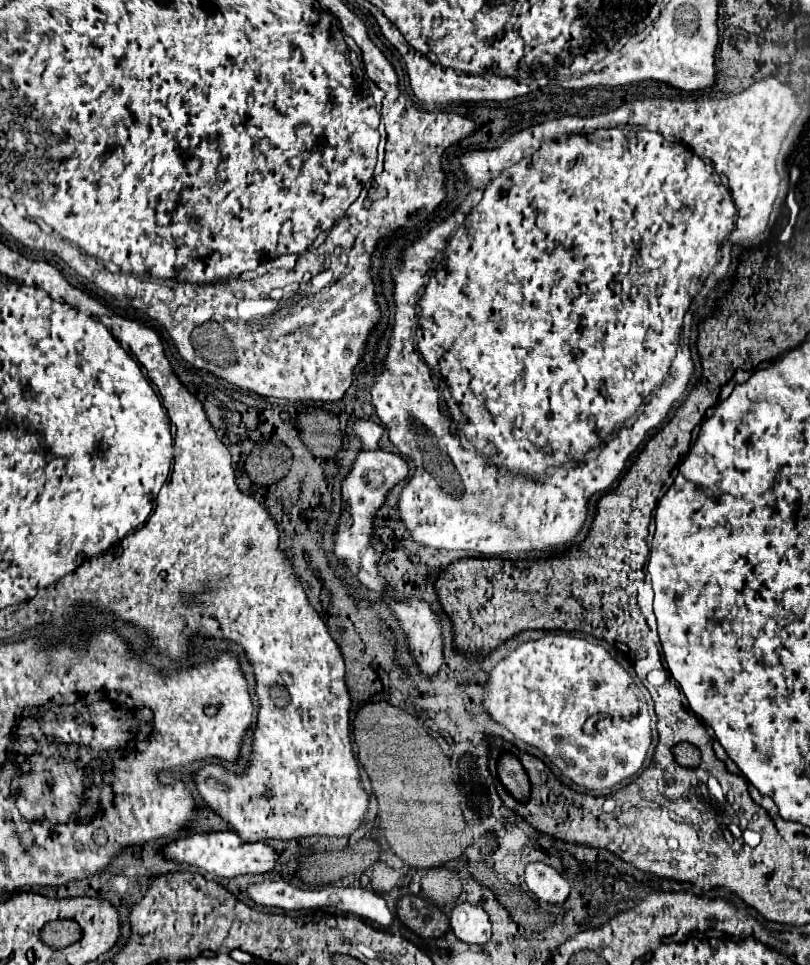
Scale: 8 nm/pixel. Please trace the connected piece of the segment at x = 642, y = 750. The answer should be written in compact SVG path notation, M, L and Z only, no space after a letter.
M548 634L548 636L540 638L540 640L524 642L514 652L510 652L502 662L498 662L494 666L494 670L490 672L490 676L488 676L488 682L484 684L482 706L484 706L486 714L494 722L502 724L508 732L512 732L524 744L534 746L540 752L544 752L550 758L550 762L554 766L558 766L558 770L566 778L570 778L574 784L578 784L582 788L588 788L588 790L608 790L608 788L614 788L620 782L627 781L628 779L626 778L634 776L642 768L642 762L644 762L646 752L648 752L650 742L652 742L652 738L650 738L650 716L648 716L648 710L642 708L642 702L636 698L636 694L632 690L632 678L630 678L630 674L608 654L608 650L604 646L588 642L584 638L574 638L574 636L568 636L568 634Z

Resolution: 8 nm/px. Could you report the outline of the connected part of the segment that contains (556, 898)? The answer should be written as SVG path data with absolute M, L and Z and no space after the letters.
M542 862L528 864L526 884L538 900L548 904L562 904L570 894L570 884L552 866Z

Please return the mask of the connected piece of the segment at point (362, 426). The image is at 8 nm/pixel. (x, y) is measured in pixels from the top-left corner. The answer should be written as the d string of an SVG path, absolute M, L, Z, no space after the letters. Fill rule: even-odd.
M358 420L354 424L354 432L360 436L366 450L376 450L384 428L380 424L374 424L372 420Z

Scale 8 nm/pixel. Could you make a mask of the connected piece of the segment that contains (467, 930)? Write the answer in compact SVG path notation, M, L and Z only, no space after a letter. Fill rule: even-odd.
M468 902L458 904L450 914L450 926L456 938L466 944L486 944L492 936L488 914L480 906L472 906Z

